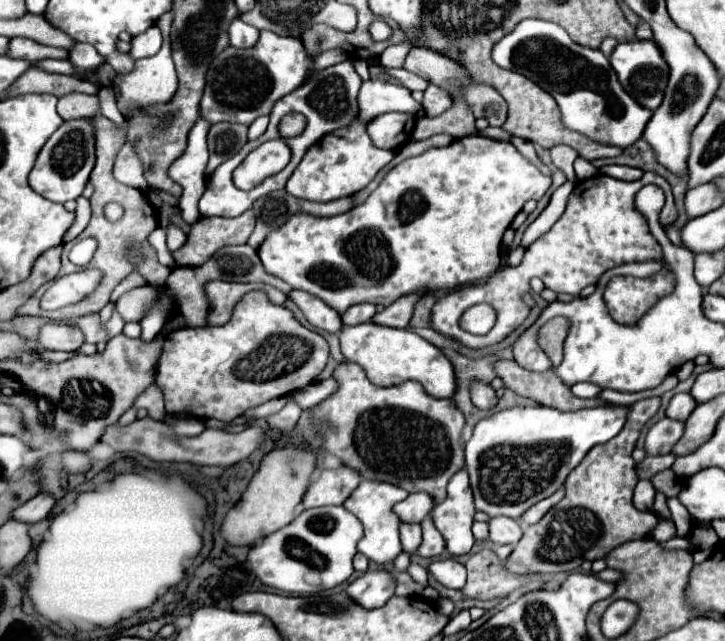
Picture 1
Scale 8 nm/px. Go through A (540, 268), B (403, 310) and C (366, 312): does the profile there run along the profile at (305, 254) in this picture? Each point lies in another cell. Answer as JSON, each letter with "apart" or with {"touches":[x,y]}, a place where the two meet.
{"A":{"touches":[473,285]},"B":{"touches":[400,298]},"C":{"touches":[360,302]}}

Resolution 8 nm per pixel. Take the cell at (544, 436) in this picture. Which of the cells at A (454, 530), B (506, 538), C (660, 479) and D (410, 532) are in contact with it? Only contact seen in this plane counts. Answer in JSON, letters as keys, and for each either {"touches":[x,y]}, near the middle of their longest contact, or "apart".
{"A":{"touches":[470,488]},"B":{"touches":[505,516]},"C":"apart","D":"apart"}

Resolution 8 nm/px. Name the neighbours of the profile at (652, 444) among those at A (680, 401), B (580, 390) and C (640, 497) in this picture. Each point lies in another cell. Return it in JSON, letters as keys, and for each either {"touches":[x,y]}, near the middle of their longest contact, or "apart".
{"A":{"touches":[675,419]},"B":"apart","C":"apart"}

